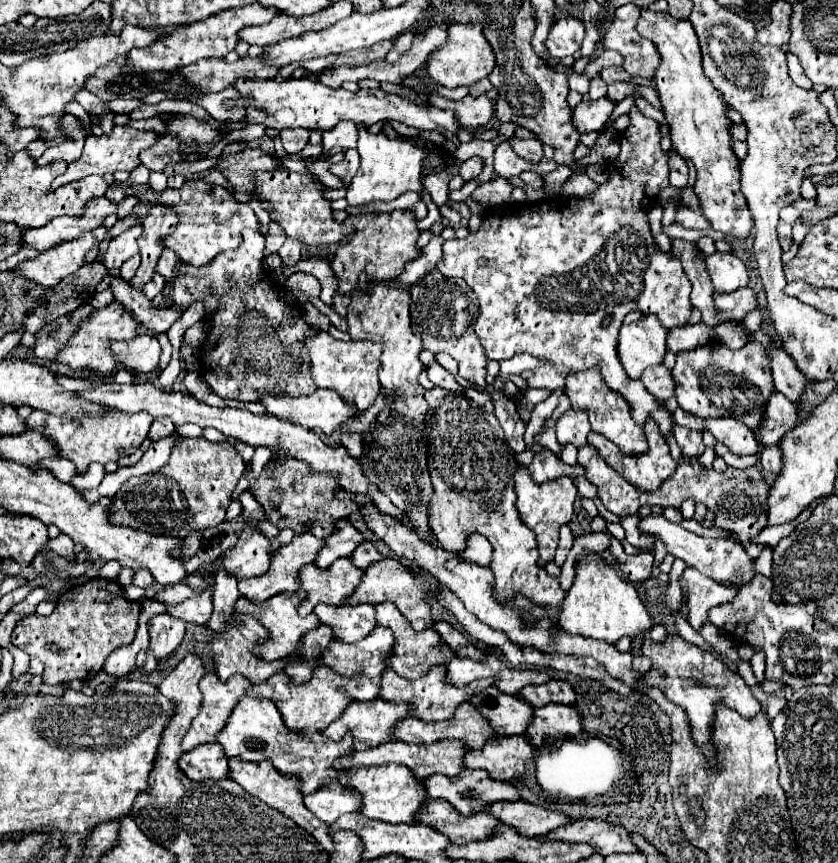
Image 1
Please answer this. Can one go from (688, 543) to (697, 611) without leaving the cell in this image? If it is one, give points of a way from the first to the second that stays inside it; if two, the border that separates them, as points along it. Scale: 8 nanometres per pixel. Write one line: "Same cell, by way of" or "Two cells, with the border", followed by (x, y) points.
Two cells, with the border (688, 566), (698, 569), (703, 575), (706, 575), (708, 578), (711, 578), (712, 580), (715, 580), (716, 582), (720, 583)

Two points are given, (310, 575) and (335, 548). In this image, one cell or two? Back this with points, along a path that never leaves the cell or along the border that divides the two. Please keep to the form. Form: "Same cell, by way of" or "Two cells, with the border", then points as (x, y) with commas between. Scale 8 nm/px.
Two cells, with the border (314, 563), (316, 566), (326, 569), (328, 568), (328, 566), (331, 566), (338, 558), (352, 557)

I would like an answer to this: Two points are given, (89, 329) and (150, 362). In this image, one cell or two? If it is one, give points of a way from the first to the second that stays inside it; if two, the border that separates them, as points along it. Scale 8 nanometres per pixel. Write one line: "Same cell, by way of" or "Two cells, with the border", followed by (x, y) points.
Two cells, with the border (124, 367), (123, 362), (120, 362), (119, 358), (115, 357), (111, 345), (117, 341), (130, 341), (139, 335)

